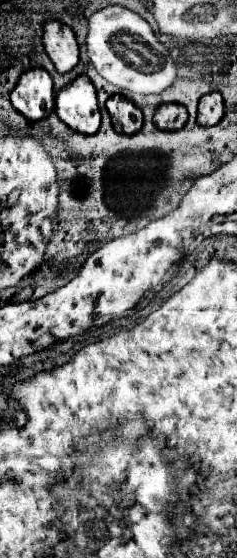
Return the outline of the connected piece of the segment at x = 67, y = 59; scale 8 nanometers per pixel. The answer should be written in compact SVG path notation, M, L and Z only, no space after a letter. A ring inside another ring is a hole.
M49 20L43 24L43 46L59 74L73 70L79 62L79 44L75 34L59 20Z

